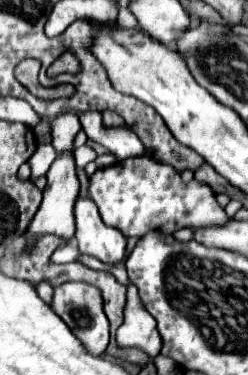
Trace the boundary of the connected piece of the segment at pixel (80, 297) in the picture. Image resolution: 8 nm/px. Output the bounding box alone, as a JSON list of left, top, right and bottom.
[52,283,108,355]

